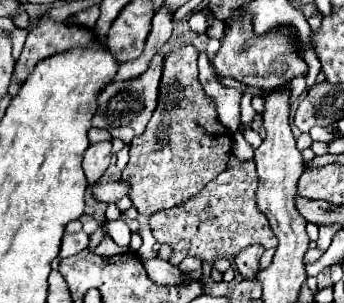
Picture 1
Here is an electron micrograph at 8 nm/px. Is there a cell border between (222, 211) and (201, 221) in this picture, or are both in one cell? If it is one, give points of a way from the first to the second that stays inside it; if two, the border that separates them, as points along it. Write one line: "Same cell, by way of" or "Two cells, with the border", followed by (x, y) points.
Same cell, by way of (210, 211)

